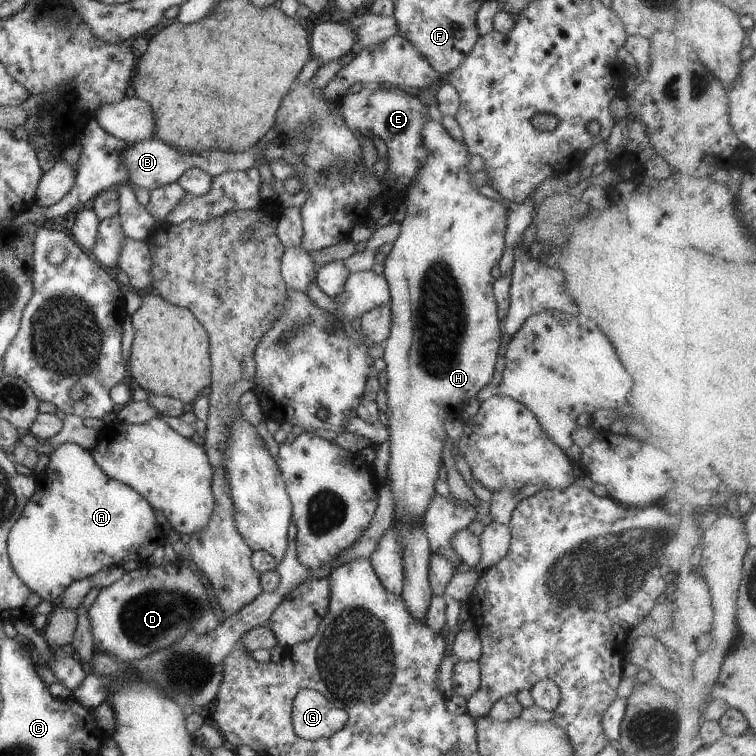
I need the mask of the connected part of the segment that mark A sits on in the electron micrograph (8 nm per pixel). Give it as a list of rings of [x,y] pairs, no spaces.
[[[67,442],[60,444],[57,448],[54,448],[53,452],[48,455],[48,464],[46,469],[41,473],[40,476],[36,477],[36,491],[34,492],[34,498],[27,501],[21,516],[15,520],[15,524],[11,525],[11,530],[7,534],[7,558],[9,558],[9,564],[13,568],[13,572],[19,576],[19,580],[31,588],[31,592],[37,592],[37,596],[41,598],[41,601],[57,603],[59,597],[62,595],[62,590],[67,588],[70,582],[82,579],[83,577],[91,576],[95,574],[101,568],[109,566],[120,566],[124,562],[143,562],[145,563],[146,558],[155,550],[156,547],[163,544],[167,533],[174,535],[174,532],[165,532],[161,530],[159,526],[152,520],[151,508],[147,500],[143,498],[138,492],[135,492],[132,488],[125,486],[109,478],[99,465],[93,460],[90,451],[87,449],[77,446],[75,443]]]

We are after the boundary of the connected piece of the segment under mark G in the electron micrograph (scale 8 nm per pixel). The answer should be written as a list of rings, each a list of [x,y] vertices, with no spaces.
[[[303,689],[295,694],[291,707],[293,732],[305,740],[327,738],[347,722],[347,712],[333,706],[317,691]]]

